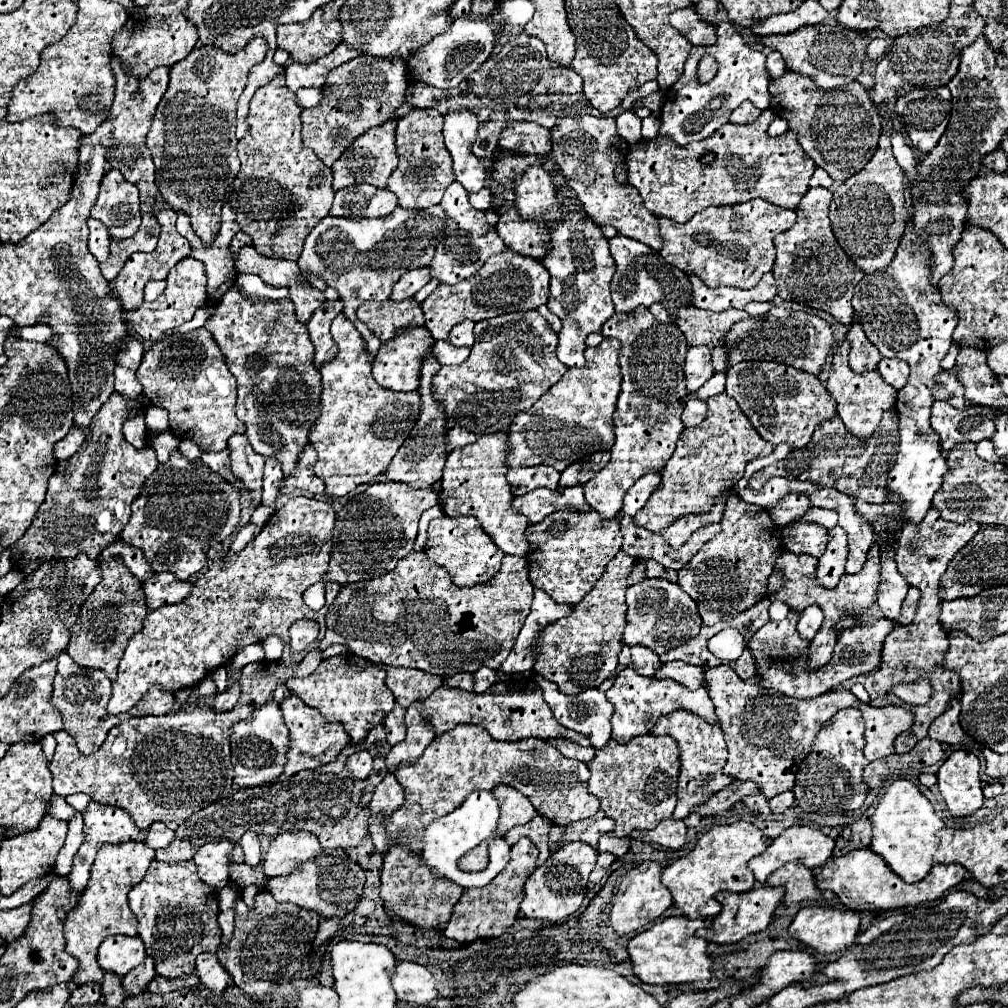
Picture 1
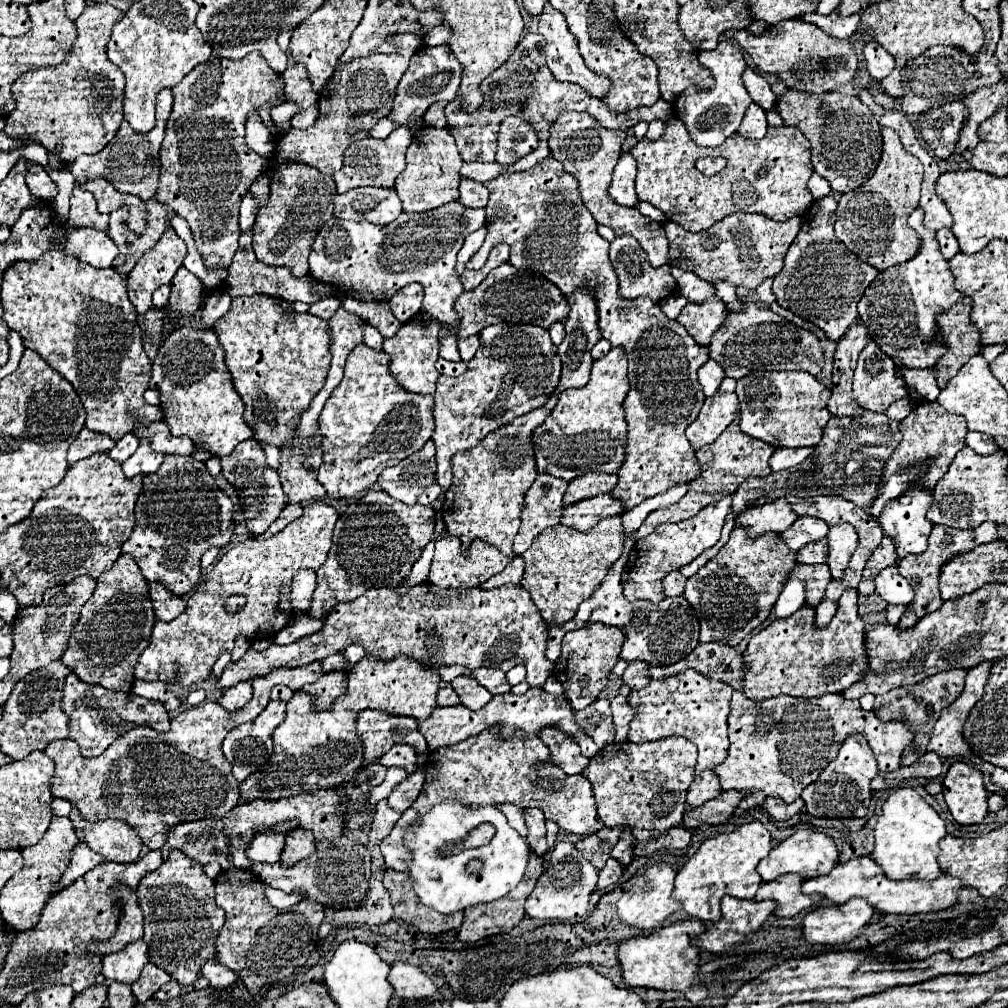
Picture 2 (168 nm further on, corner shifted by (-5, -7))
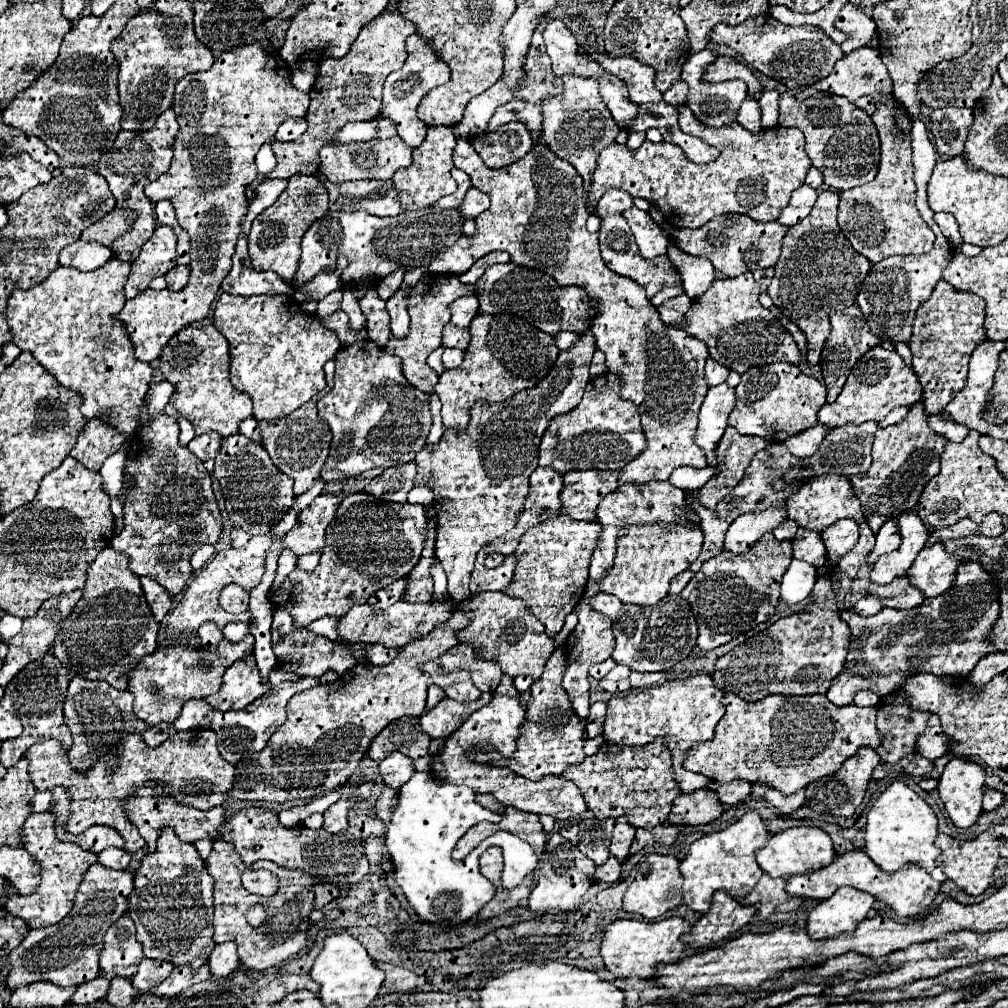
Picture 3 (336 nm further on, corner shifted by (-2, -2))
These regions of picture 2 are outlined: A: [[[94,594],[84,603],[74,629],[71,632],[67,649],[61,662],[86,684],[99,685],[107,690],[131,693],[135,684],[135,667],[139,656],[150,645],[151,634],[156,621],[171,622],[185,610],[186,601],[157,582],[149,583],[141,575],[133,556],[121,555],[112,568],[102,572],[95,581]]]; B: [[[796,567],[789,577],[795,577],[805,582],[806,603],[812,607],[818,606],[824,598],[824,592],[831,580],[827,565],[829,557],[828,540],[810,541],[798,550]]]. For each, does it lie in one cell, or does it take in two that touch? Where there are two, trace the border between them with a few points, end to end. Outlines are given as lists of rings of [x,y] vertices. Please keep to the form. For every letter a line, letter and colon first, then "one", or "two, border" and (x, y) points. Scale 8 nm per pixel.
A: two, border (148, 582), (148, 596), (157, 620)
B: two, border (797, 563), (812, 564), (826, 564)

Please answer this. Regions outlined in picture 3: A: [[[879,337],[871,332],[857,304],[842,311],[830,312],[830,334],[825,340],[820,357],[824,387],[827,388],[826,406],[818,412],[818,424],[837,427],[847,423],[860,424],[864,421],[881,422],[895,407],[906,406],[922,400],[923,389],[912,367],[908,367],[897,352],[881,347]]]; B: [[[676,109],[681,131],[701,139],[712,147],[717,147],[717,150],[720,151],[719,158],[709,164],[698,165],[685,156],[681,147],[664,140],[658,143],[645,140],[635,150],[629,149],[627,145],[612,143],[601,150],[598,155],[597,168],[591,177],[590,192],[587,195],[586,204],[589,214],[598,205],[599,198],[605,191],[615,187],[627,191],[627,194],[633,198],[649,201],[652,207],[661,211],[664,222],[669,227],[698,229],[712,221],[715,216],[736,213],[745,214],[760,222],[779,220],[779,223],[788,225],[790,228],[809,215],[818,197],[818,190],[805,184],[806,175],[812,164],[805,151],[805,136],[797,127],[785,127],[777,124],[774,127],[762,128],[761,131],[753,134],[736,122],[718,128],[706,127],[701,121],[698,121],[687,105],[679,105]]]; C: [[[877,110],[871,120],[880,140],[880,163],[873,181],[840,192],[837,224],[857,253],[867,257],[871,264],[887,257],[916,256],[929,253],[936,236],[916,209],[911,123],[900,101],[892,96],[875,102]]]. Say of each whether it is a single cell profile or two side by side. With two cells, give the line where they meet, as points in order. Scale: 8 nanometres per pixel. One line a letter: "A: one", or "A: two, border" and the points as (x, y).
A: two, border (880, 344), (869, 348), (854, 363), (836, 399), (826, 404)
B: two, border (804, 184), (790, 196), (789, 202), (780, 211), (778, 219)
C: one

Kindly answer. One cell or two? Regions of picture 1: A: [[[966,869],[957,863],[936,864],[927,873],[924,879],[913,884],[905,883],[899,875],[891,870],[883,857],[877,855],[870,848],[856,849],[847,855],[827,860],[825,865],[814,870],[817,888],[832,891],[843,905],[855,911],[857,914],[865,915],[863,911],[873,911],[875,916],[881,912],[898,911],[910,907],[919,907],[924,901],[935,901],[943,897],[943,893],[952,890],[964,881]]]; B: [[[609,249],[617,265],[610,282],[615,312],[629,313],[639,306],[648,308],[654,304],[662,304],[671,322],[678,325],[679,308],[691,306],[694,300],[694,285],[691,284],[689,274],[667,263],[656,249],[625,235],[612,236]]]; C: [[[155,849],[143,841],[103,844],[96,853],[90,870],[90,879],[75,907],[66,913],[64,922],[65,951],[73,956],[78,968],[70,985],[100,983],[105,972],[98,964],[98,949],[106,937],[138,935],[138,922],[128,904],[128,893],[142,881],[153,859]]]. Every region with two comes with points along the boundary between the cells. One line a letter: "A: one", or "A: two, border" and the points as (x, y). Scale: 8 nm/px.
A: one
B: one
C: one

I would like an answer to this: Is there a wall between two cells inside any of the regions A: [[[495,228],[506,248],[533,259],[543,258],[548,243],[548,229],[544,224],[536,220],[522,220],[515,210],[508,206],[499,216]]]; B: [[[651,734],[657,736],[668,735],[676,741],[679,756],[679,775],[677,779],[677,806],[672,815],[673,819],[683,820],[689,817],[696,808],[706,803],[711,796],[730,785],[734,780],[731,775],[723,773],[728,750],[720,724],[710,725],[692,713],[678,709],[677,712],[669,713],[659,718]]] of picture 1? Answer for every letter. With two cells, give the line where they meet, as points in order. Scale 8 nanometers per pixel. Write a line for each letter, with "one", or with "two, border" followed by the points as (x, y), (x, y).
A: one
B: one

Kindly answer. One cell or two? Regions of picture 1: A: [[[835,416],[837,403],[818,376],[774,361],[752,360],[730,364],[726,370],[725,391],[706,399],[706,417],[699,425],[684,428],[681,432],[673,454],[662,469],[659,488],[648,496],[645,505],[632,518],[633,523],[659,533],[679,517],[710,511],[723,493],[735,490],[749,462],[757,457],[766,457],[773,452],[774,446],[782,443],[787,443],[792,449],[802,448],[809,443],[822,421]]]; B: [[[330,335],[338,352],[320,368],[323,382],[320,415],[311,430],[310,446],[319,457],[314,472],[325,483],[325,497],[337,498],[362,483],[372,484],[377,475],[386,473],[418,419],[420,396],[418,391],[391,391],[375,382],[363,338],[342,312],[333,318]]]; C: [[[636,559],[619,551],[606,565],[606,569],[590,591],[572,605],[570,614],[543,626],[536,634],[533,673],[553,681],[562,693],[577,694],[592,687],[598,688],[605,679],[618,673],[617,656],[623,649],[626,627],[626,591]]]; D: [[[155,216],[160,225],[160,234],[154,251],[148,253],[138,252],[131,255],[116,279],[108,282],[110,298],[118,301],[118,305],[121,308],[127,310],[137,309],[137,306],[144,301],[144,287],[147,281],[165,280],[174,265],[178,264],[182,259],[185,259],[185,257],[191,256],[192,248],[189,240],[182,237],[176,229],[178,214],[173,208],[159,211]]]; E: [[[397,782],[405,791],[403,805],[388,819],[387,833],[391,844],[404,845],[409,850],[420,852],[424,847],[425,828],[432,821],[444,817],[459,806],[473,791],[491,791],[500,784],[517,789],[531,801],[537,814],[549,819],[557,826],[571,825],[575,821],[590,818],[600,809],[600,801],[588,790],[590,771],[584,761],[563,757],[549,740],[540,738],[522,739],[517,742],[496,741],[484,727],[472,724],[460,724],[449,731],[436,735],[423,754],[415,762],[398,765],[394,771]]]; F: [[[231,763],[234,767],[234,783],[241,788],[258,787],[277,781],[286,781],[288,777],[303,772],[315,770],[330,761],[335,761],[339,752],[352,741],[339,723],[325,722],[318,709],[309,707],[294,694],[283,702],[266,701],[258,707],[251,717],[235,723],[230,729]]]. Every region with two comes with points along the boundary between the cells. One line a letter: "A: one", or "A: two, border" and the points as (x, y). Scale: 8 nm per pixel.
A: two, border (724, 392), (736, 402), (756, 432), (773, 446)
B: one
C: one
D: one
E: one
F: two, border (279, 703), (278, 707), (288, 730), (290, 744), (286, 763), (277, 777), (278, 780)

